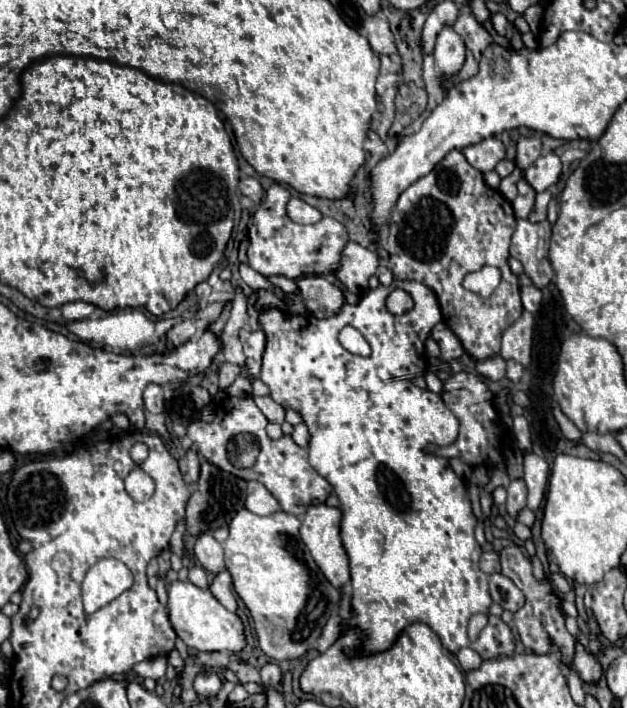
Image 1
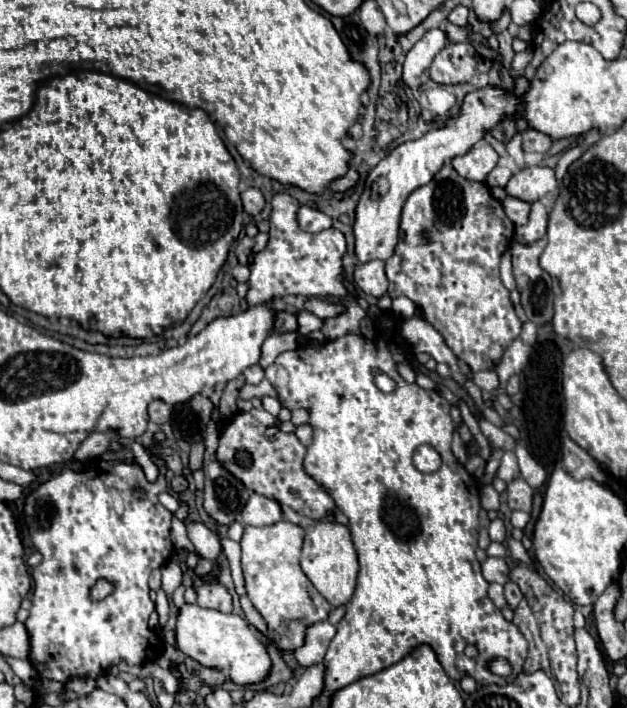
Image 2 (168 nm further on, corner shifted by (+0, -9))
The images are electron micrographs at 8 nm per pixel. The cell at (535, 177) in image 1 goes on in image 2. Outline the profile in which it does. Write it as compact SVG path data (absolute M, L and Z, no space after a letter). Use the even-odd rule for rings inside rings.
M532 166L520 172L514 172L514 176L504 186L506 194L520 198L524 202L542 200L548 192L554 192L556 188L558 184L554 178L554 170L544 166Z

